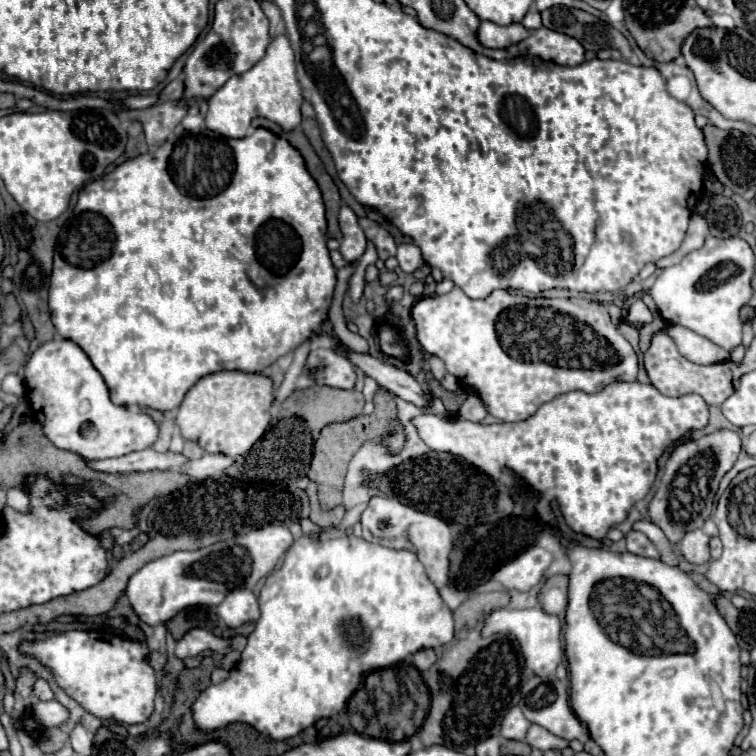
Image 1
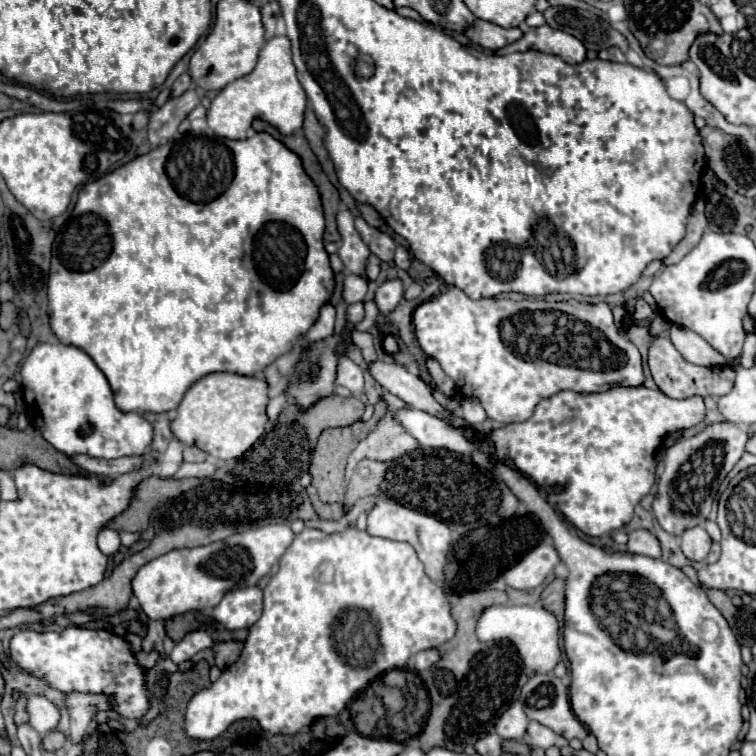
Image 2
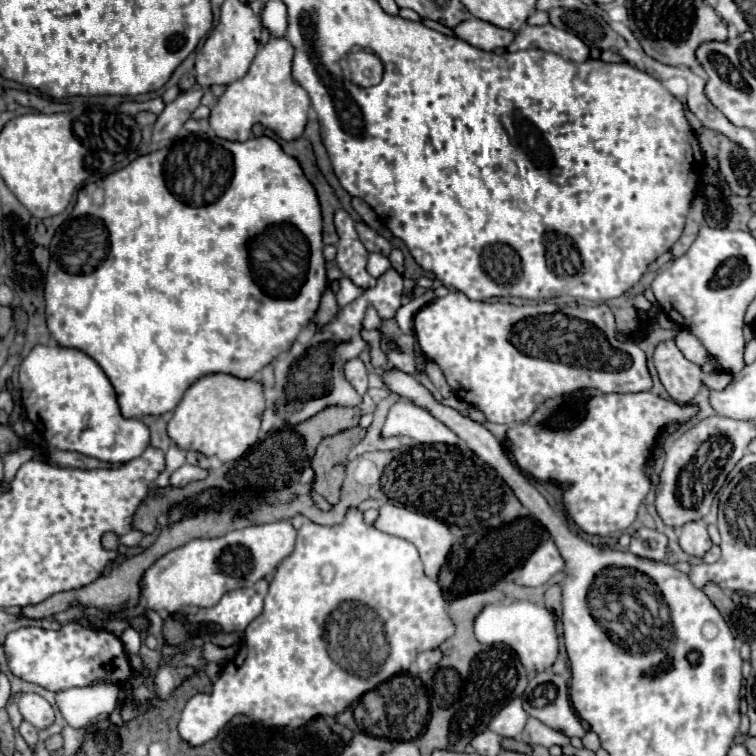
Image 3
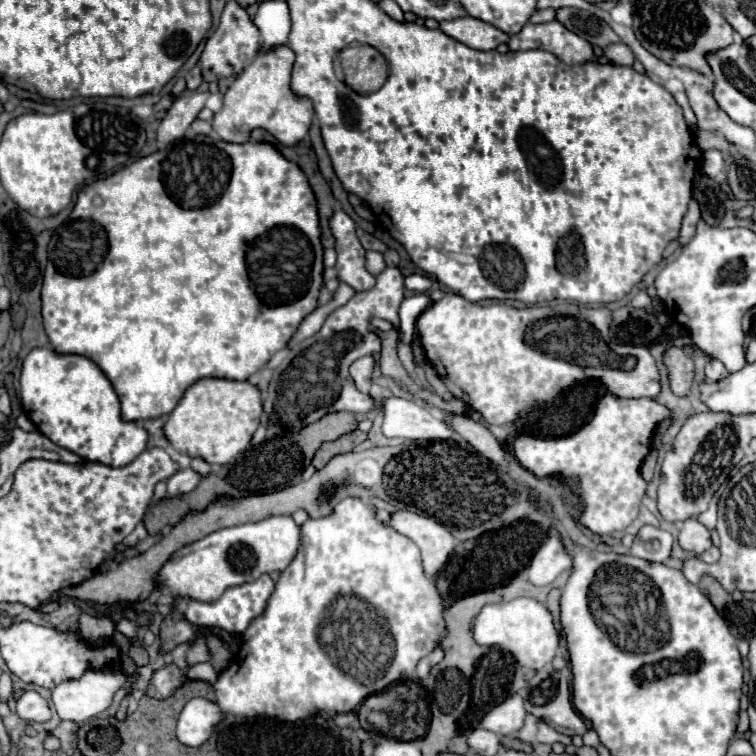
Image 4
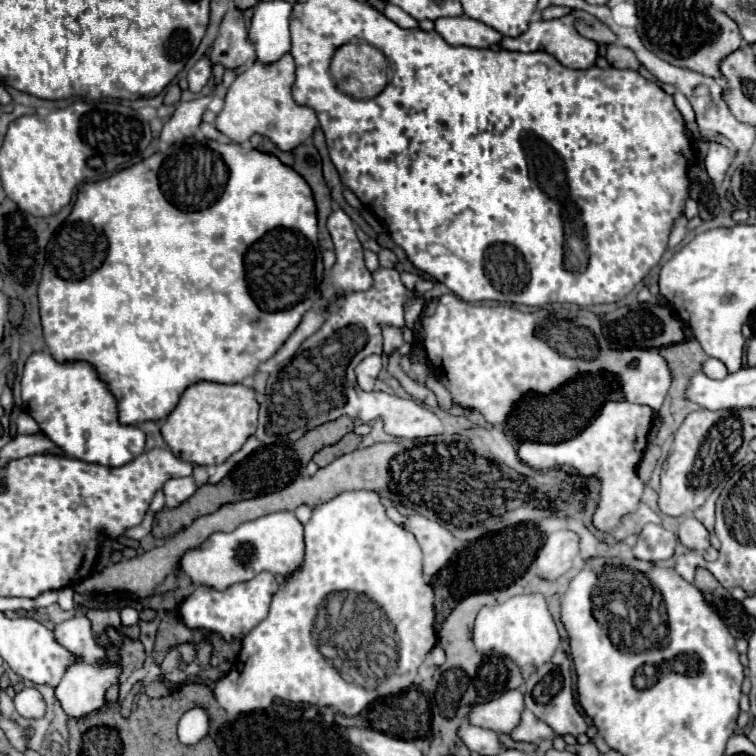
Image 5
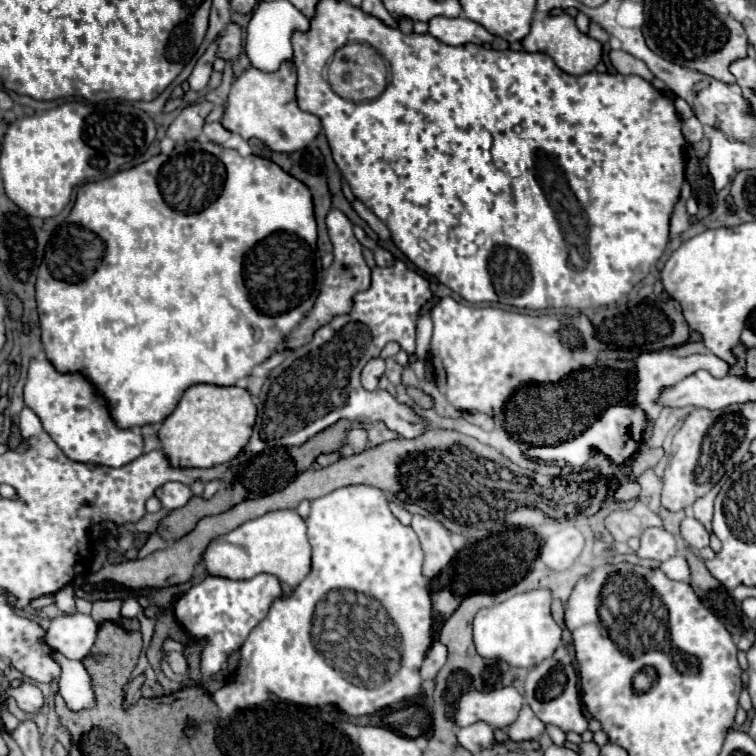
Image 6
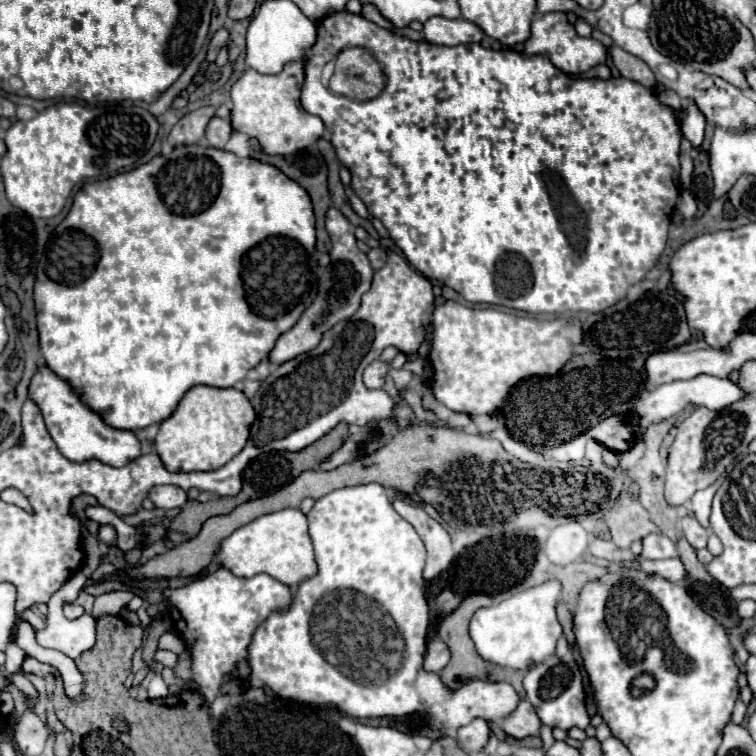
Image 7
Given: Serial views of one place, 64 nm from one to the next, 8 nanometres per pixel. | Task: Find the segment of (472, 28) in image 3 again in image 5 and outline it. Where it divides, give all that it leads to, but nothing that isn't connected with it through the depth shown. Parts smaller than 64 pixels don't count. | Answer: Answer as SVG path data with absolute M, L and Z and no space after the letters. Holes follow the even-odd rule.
M458 16L458 18L440 18L434 22L436 32L452 46L472 46L472 48L492 48L498 46L502 34L486 26L480 20Z

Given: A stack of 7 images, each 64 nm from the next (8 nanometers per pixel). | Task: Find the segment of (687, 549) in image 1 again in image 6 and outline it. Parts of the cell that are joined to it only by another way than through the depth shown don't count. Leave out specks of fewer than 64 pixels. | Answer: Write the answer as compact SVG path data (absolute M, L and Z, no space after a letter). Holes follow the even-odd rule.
M692 516L684 518L680 524L680 536L684 538L684 542L692 548L692 550L702 550L708 546L708 532L706 528Z

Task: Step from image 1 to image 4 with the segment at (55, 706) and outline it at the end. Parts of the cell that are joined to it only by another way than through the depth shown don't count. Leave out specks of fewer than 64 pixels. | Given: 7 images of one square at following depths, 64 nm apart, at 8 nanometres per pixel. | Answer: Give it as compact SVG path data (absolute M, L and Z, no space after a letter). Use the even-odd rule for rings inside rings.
M26 690L18 696L16 700L16 712L22 720L28 720L28 722L48 722L52 712L50 712L50 706L48 702L34 690Z

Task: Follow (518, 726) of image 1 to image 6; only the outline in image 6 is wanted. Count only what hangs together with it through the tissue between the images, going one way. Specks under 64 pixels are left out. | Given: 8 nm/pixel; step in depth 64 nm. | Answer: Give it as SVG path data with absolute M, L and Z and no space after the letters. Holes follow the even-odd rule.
M514 686L500 688L496 692L466 692L460 698L456 726L486 722L492 728L506 730L510 724L516 722L522 704L524 698Z

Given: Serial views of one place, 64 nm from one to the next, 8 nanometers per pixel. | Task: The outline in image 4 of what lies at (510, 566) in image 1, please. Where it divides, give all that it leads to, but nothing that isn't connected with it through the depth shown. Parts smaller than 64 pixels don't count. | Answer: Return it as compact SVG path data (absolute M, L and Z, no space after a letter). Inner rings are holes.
M550 536L540 550L534 554L530 566L526 568L528 582L534 586L546 586L558 578L564 570L572 568L572 558L564 552L564 546L558 536Z

